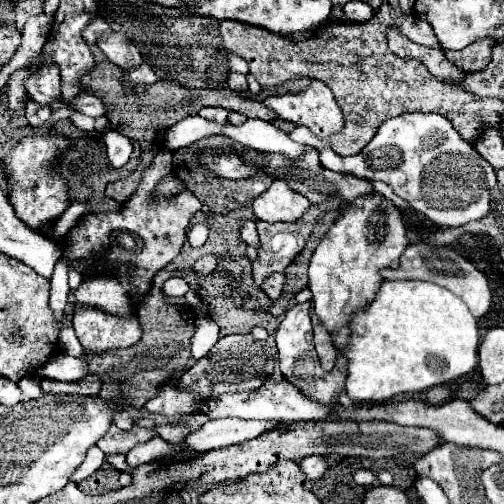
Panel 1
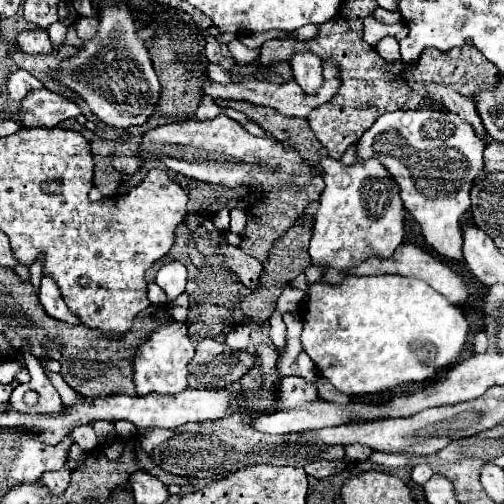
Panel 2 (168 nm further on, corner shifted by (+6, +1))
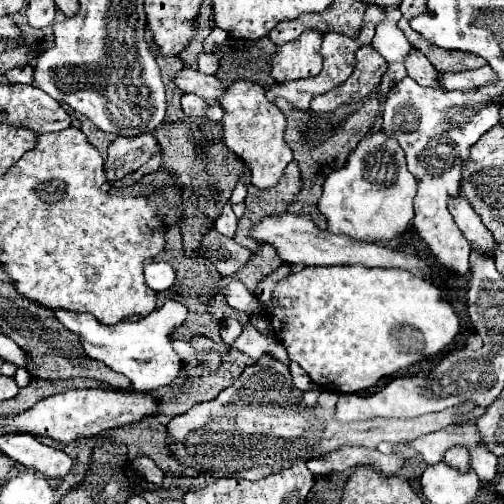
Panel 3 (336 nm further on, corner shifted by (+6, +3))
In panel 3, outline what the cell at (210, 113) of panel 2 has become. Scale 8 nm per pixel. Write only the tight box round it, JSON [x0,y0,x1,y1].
[182,94,208,116]

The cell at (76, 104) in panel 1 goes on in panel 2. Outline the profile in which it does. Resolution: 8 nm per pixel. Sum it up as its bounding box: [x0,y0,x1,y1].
[6,88,80,128]

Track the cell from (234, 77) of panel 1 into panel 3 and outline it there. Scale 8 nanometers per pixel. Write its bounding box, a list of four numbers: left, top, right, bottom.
[198,52,218,74]

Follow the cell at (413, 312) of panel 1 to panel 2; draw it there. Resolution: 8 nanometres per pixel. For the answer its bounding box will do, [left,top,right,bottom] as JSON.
[302,274,468,396]

